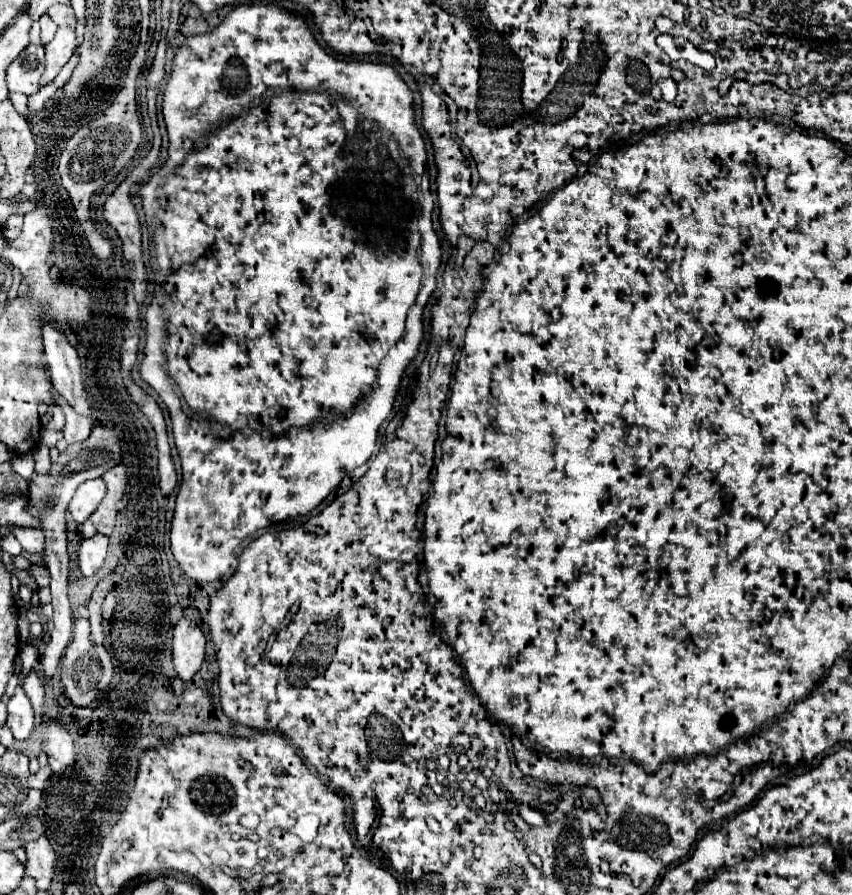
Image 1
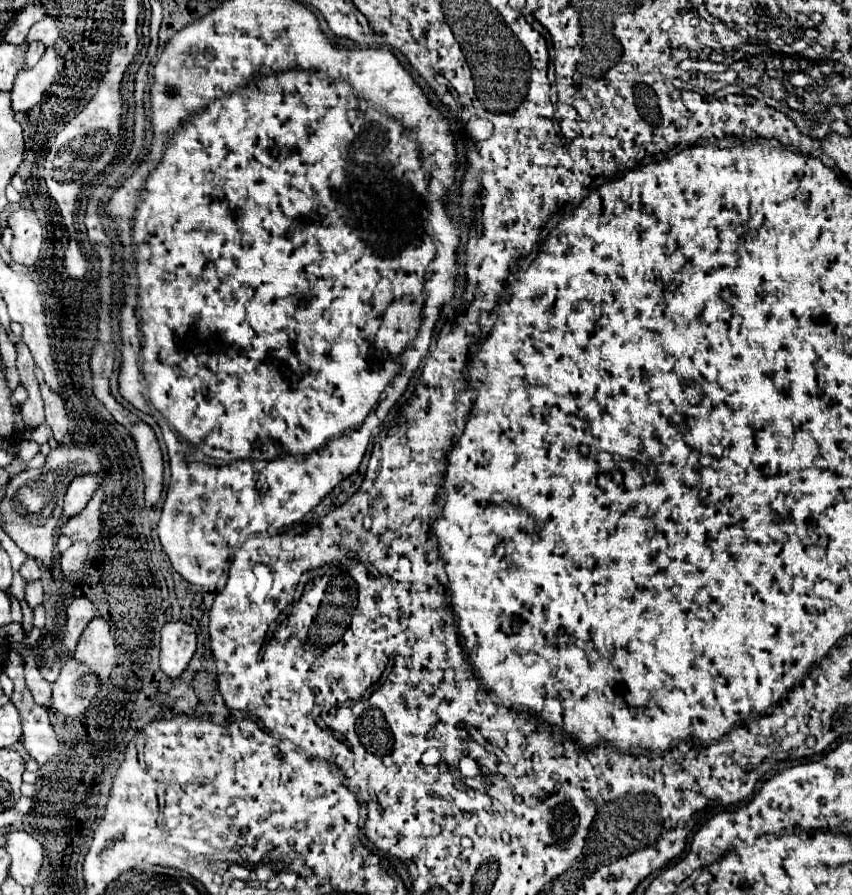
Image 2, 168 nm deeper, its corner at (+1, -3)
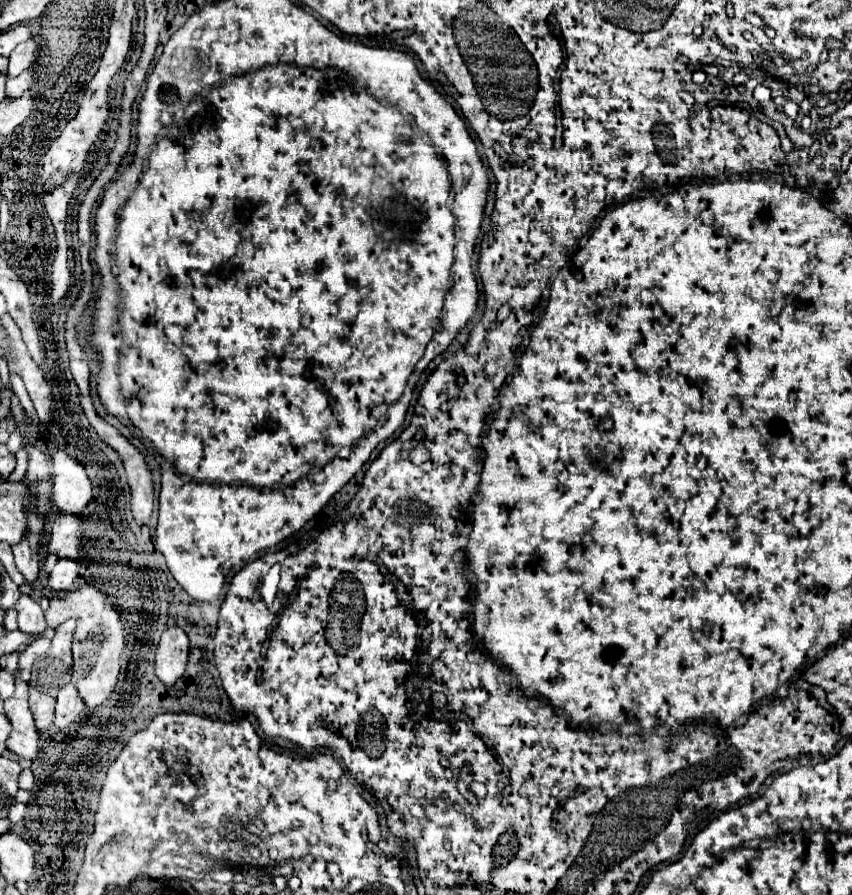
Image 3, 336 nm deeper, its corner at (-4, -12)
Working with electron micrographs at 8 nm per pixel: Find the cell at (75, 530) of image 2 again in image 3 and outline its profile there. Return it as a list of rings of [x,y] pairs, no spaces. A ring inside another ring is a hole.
[[[64,514],[56,518],[48,532],[50,540],[46,542],[46,554],[56,554],[58,558],[78,560],[82,528],[84,528],[84,522],[78,516]]]

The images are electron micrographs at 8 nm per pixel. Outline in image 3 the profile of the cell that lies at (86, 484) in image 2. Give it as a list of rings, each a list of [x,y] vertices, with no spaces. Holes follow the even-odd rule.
[[[64,450],[50,452],[54,464],[54,504],[70,514],[80,514],[92,500],[92,484],[84,468],[76,464]]]

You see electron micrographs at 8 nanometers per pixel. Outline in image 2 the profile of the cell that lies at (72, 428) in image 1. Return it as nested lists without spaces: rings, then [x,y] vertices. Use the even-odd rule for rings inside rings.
[[[41,381],[41,395],[43,395],[43,401],[45,401],[45,417],[47,417],[47,423],[51,425],[53,433],[55,433],[55,439],[59,443],[63,443],[65,437],[69,435],[69,415],[65,411],[65,403],[43,381]]]

